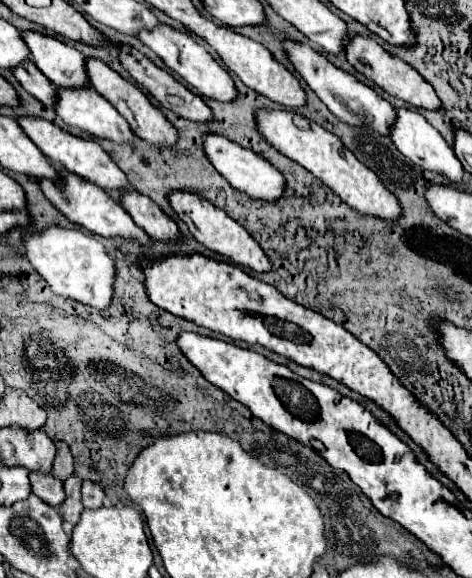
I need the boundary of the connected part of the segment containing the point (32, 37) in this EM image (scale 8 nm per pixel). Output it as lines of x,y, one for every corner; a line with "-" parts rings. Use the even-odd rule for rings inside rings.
21,30
21,36
23,36
23,42
27,44
31,56
33,56
33,62
35,66
55,84
55,86
65,86
65,88
81,88
81,86
89,86
89,80
87,80
87,72
85,72
85,56
71,48
69,44
61,42
59,38
55,36
45,36
41,32
35,32
35,30

